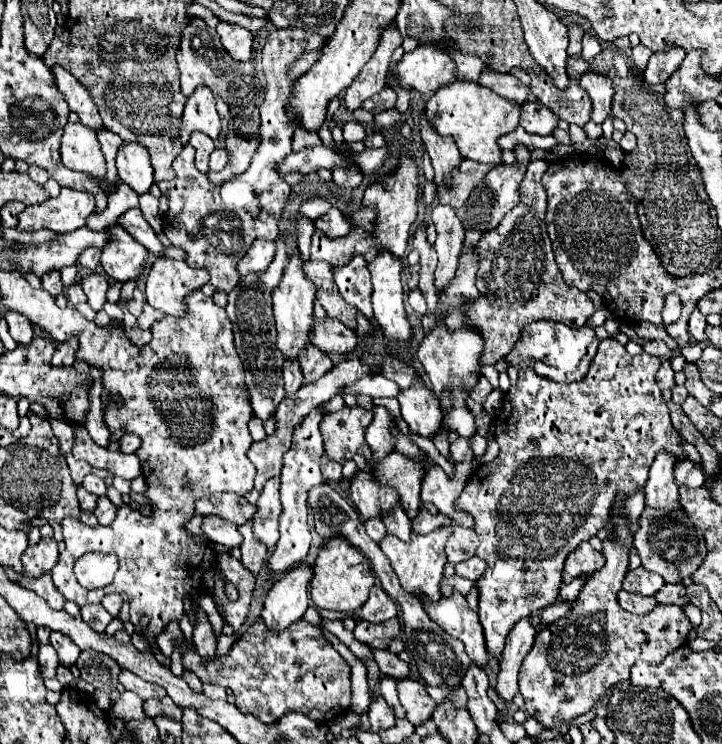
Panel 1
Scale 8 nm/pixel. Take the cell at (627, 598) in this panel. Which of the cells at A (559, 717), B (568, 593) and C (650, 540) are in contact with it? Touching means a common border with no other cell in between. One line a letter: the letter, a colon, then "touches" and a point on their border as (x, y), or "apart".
A: touches (632, 612)
B: apart
C: apart

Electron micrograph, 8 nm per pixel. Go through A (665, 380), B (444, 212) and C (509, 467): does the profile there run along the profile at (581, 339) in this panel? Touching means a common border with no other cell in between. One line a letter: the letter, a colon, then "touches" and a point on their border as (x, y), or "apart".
A: apart
B: apart
C: touches (563, 382)

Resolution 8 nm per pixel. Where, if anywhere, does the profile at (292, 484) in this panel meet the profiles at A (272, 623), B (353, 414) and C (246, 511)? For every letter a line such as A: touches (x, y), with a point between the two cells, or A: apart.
A: touches (292, 568)
B: touches (321, 433)
C: apart

